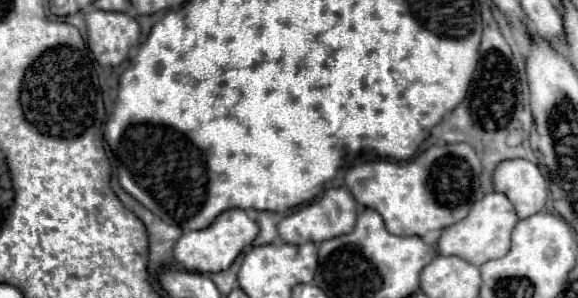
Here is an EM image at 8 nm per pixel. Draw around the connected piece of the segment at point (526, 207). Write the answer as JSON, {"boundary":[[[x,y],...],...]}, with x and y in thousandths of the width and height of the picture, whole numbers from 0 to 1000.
{"boundary":[[[884,534],[863,547],[853,581],[856,641],[867,641],[891,688],[898,735],[919,728],[943,701],[950,607],[936,587],[933,560],[908,534]]]}

